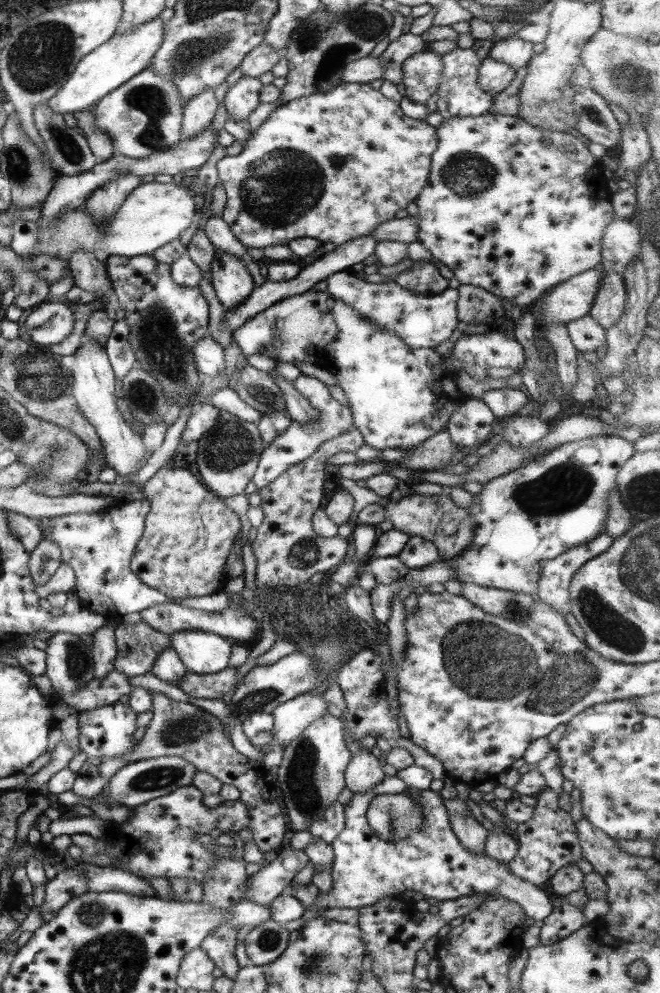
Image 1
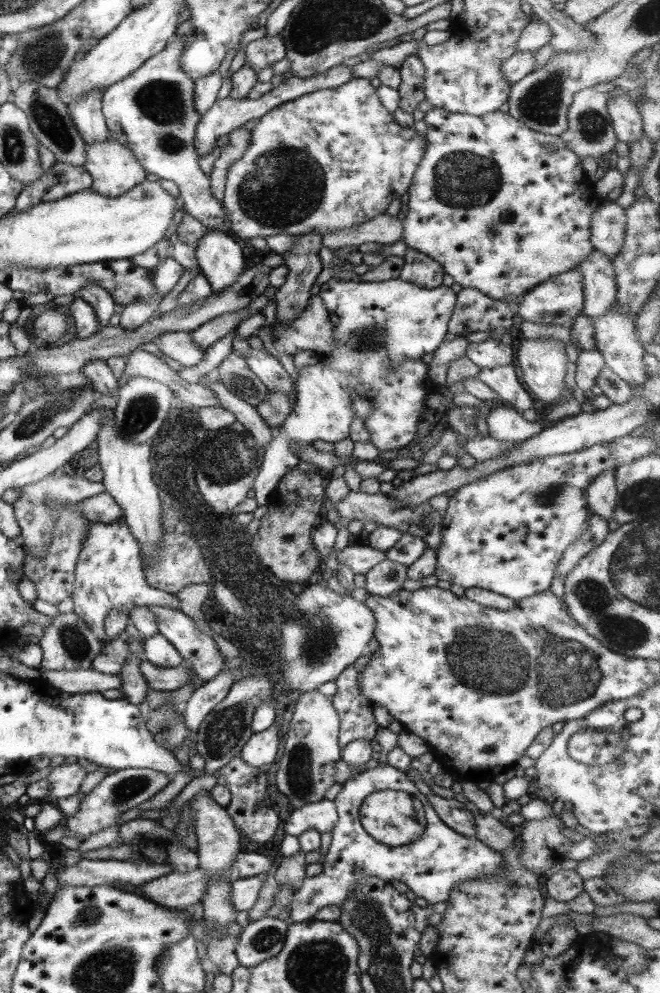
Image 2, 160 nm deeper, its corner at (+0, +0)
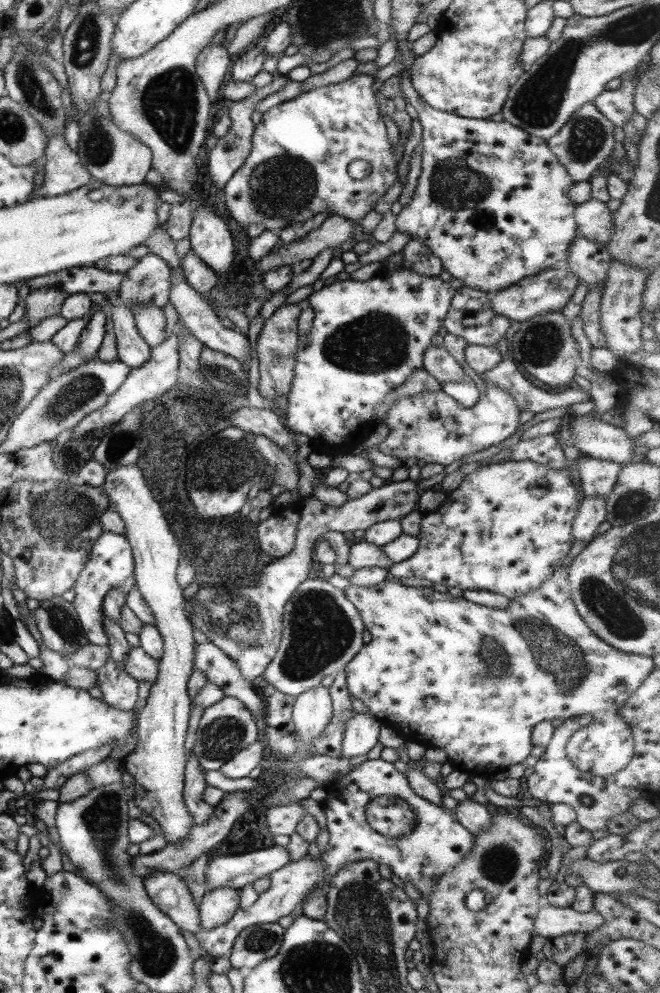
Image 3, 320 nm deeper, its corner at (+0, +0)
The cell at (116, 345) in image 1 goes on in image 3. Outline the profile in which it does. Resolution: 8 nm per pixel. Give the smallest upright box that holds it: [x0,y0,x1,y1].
[118,254,171,310]

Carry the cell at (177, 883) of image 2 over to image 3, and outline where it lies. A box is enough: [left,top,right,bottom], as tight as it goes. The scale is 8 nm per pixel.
[204,845,290,891]

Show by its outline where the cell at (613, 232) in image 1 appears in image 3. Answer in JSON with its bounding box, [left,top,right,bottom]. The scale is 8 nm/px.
[573,199,611,244]

